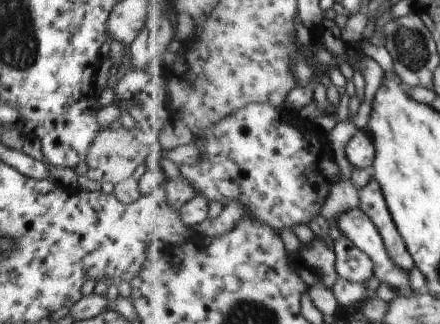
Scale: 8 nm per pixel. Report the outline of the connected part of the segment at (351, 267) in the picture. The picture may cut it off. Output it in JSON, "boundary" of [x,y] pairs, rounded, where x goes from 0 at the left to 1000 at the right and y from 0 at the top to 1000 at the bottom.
{"boundary":[[[791,728],[761,744],[764,830],[791,870],[827,877],[857,858],[850,802]]]}

